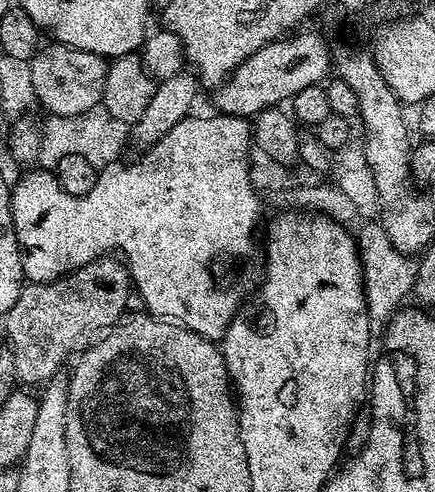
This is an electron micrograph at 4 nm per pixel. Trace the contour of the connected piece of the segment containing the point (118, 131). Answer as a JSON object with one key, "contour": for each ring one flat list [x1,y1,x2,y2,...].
{"contour":[[103,105,79,117,61,117,50,114,42,124,41,142,36,166,54,170,63,155,82,155,92,166,102,169,120,160,121,151,130,138,130,126,117,120,106,111]]}

